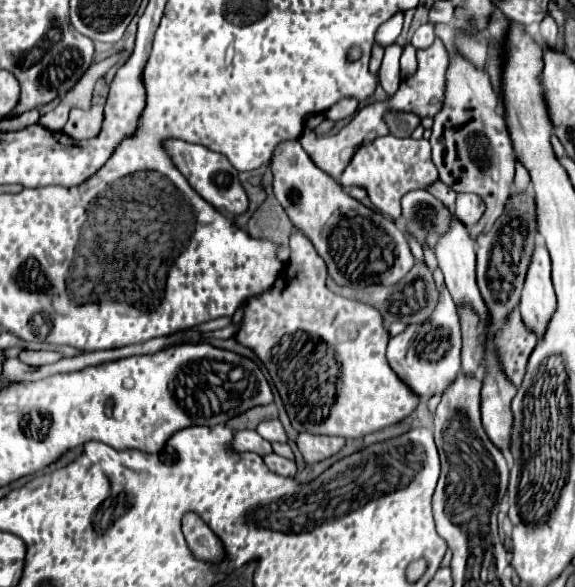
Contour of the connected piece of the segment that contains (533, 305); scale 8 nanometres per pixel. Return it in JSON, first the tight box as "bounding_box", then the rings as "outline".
{"bounding_box":[519,245,557,341],"outline":[[[537,245],[525,279],[519,311],[525,327],[529,327],[529,331],[533,331],[539,341],[541,335],[545,335],[545,327],[549,327],[553,311],[557,309],[555,303],[557,299],[551,283],[551,259],[547,249]]]}

